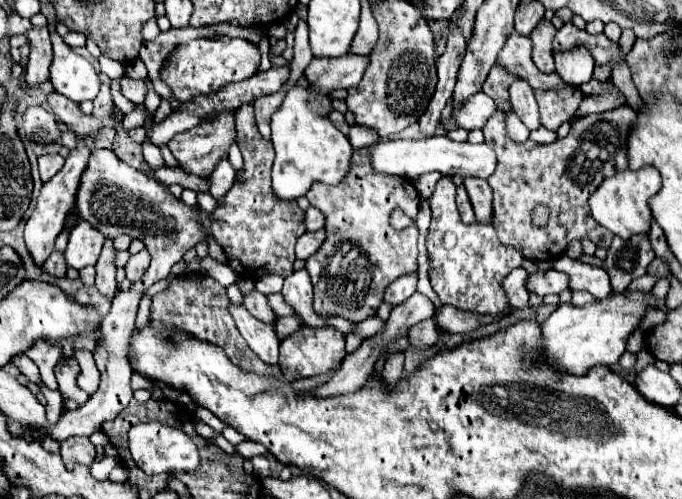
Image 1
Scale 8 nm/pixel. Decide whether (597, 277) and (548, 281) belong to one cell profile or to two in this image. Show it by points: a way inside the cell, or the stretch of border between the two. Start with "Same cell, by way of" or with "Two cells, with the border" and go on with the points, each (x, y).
Two cells, with the border (553, 269), (567, 274), (567, 276), (569, 277), (568, 288)

